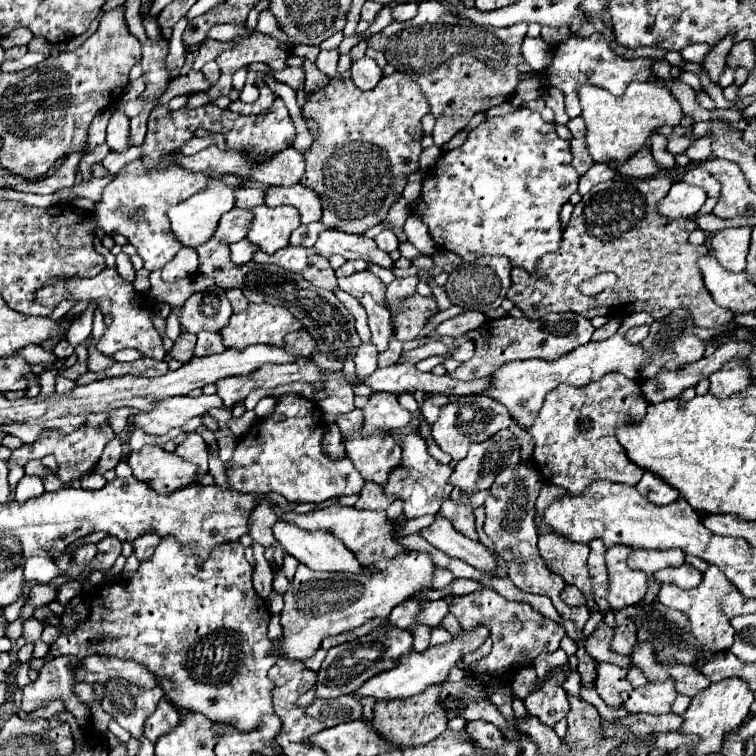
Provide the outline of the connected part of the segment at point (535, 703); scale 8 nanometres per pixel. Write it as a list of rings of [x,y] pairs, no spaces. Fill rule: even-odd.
[[[565,670],[549,672],[537,680],[537,688],[523,700],[527,712],[535,714],[545,726],[555,726],[569,712],[567,692],[563,690],[565,680]]]

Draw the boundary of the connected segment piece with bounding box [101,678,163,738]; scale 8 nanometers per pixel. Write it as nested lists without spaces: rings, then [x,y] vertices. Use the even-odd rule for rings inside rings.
[[[111,678],[103,684],[103,690],[103,710],[111,714],[127,732],[131,732],[133,738],[143,734],[145,718],[153,714],[157,702],[163,698],[163,690],[159,686],[147,690],[125,678]]]

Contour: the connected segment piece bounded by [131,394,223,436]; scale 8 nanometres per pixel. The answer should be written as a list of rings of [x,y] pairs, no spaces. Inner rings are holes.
[[[173,396],[153,402],[153,410],[137,412],[131,420],[133,426],[141,428],[147,434],[167,434],[175,426],[183,426],[189,418],[205,414],[209,408],[221,408],[223,402],[219,396]]]

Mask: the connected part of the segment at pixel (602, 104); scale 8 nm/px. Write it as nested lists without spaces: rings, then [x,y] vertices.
[[[631,82],[623,96],[613,96],[599,86],[581,86],[579,100],[587,124],[585,144],[595,162],[605,162],[613,170],[623,166],[647,142],[647,136],[661,126],[679,126],[683,118],[681,104],[661,82]]]

